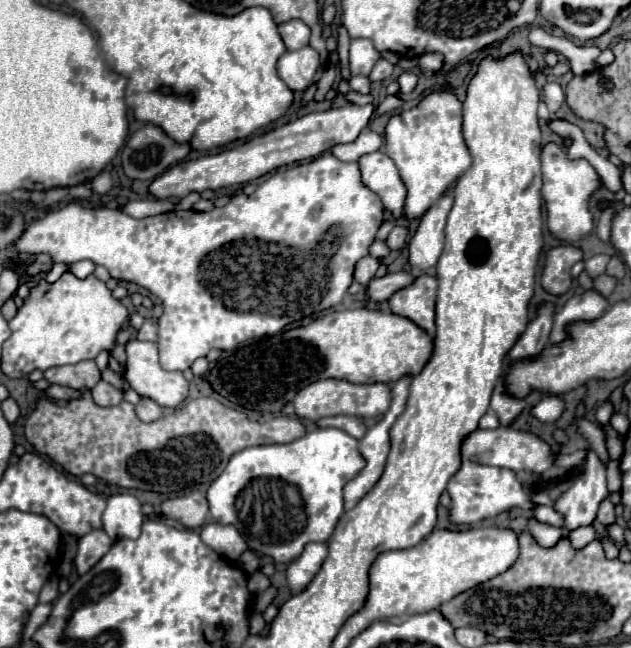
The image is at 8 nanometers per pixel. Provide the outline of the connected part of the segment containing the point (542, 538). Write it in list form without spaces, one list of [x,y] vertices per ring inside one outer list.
[[[529,520],[527,524],[527,530],[531,532],[531,536],[541,544],[541,546],[555,546],[559,538],[567,536],[569,530],[567,528],[553,528],[553,526],[547,526],[547,524],[539,524],[537,520]]]

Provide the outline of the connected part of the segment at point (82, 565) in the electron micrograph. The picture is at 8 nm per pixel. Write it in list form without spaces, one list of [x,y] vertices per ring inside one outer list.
[[[93,530],[85,536],[81,536],[79,550],[75,556],[77,574],[83,576],[85,572],[89,572],[89,568],[93,568],[93,564],[97,564],[97,560],[101,560],[101,556],[105,556],[105,552],[109,552],[111,544],[113,544],[111,538],[103,530]]]

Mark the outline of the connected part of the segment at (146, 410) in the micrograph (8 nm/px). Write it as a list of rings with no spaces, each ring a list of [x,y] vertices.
[[[141,398],[139,404],[135,406],[135,412],[143,422],[155,422],[163,416],[163,408],[159,404],[155,404],[153,400],[149,400],[149,398]]]

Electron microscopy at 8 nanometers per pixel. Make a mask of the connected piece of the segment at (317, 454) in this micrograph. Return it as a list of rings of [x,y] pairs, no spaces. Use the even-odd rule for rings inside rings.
[[[317,428],[289,444],[251,446],[233,454],[221,476],[209,486],[209,512],[219,524],[237,526],[239,522],[239,534],[253,552],[271,556],[275,562],[291,562],[307,542],[327,542],[343,512],[343,486],[363,466],[365,460],[357,450],[357,440],[337,428]]]

